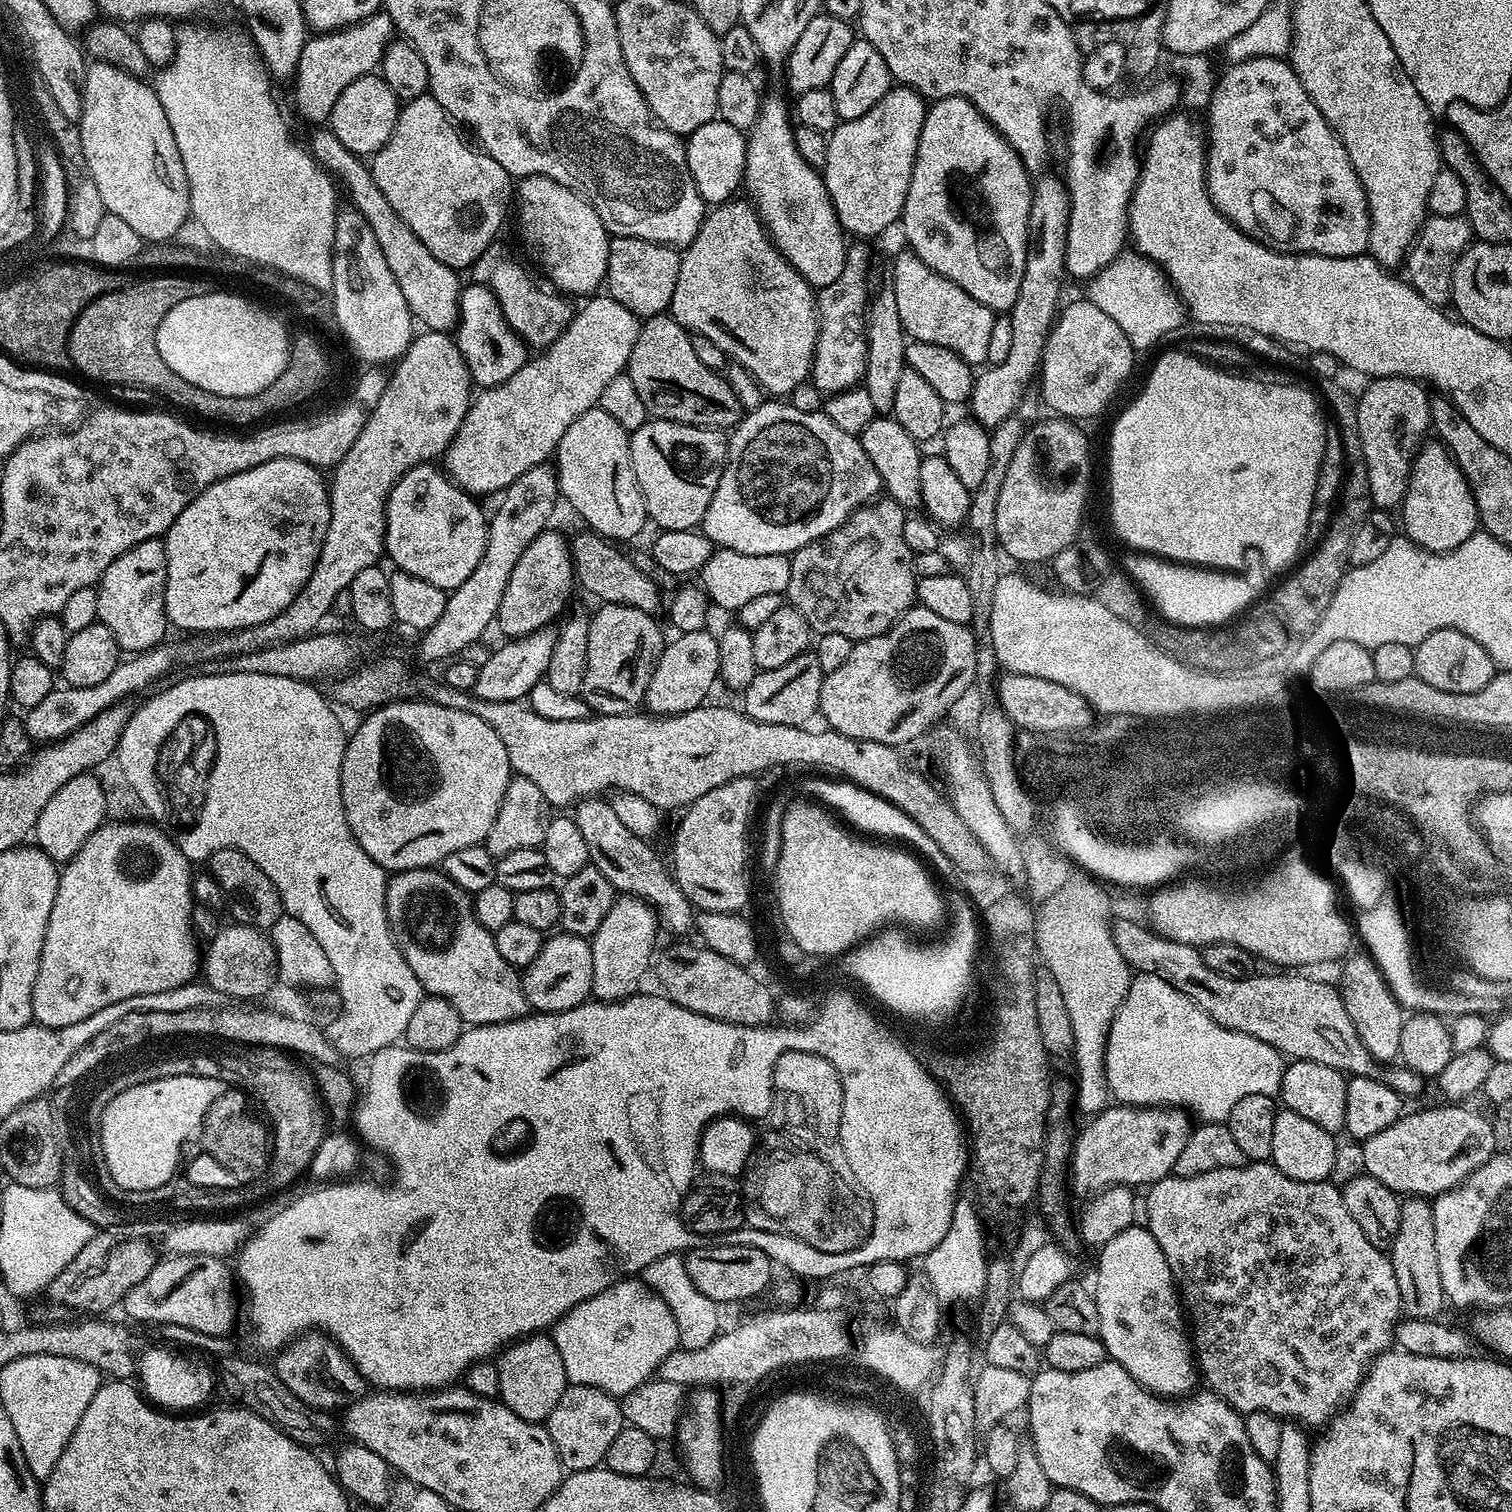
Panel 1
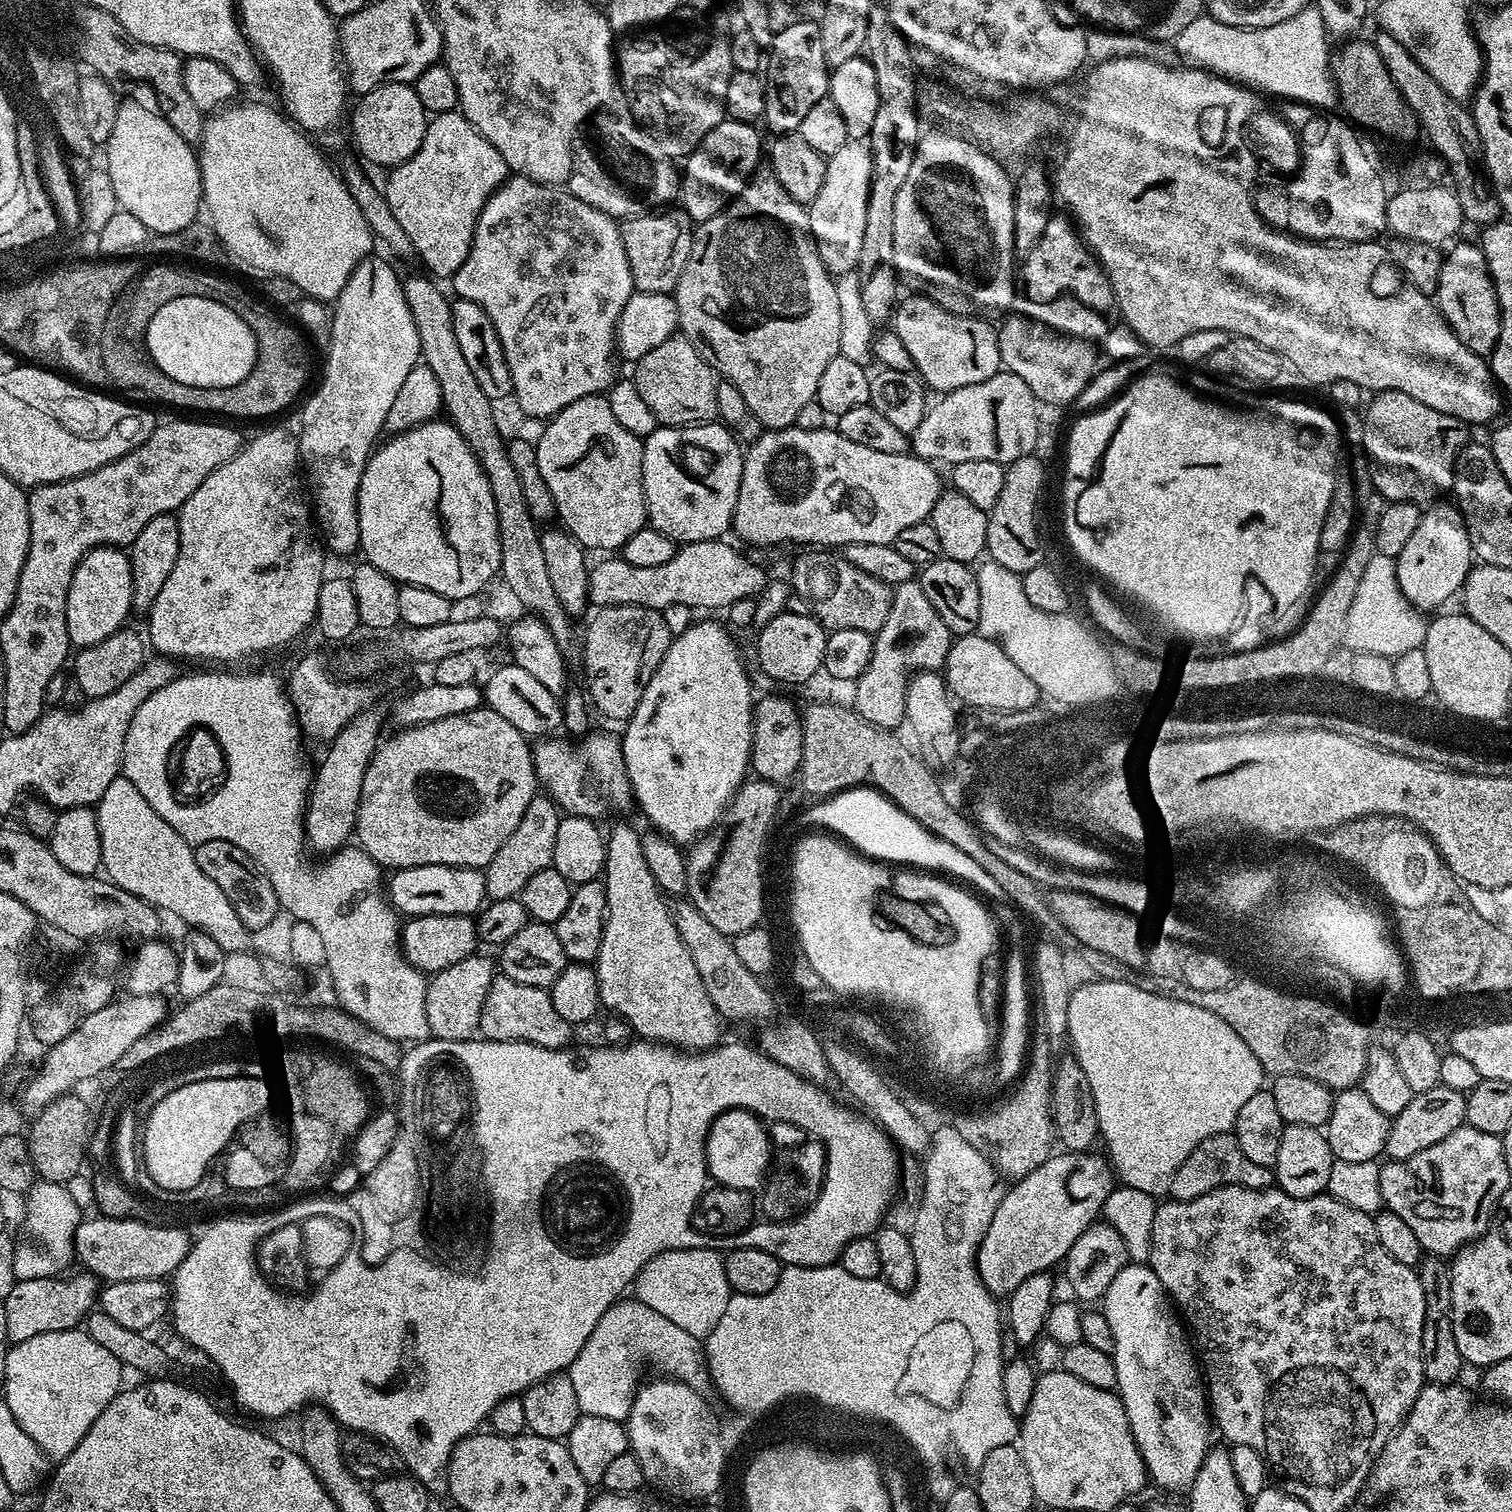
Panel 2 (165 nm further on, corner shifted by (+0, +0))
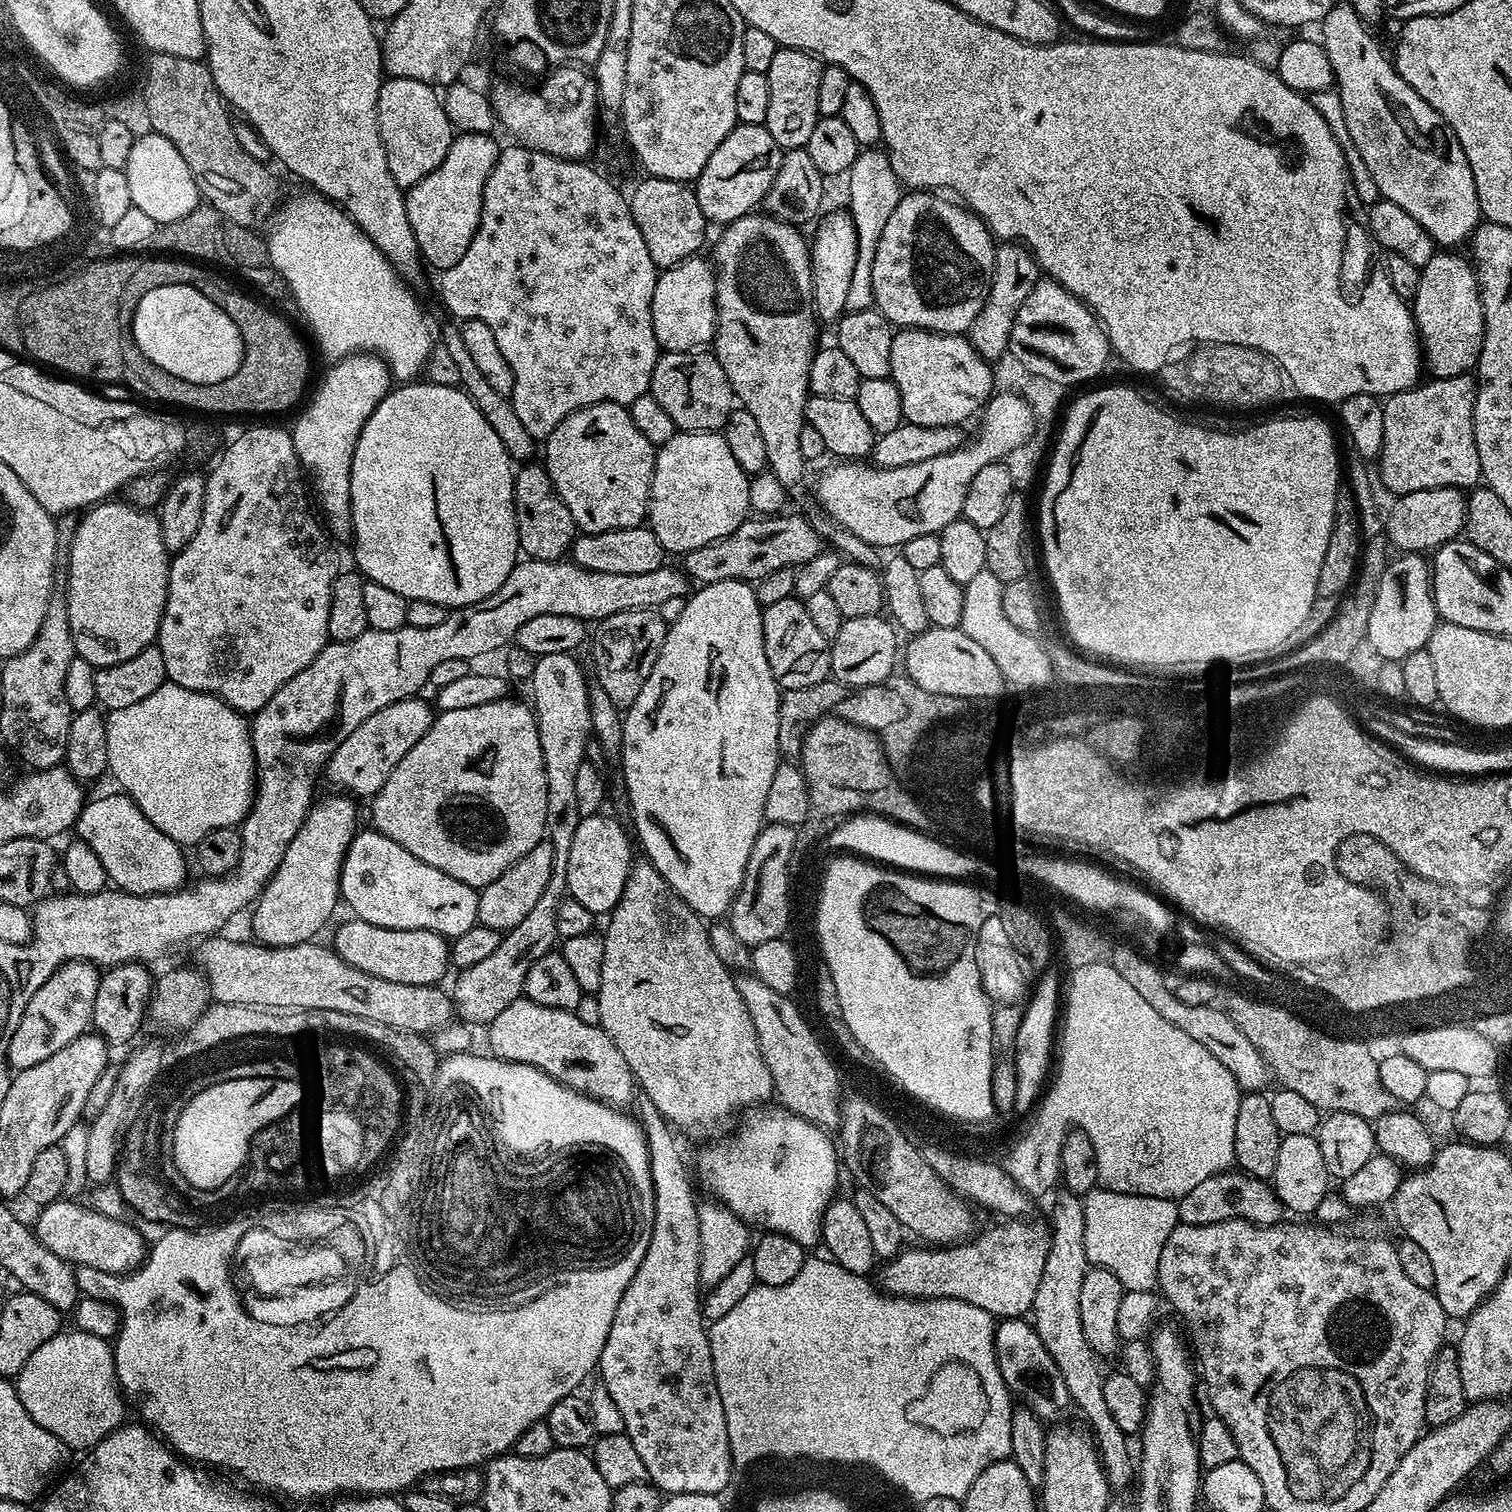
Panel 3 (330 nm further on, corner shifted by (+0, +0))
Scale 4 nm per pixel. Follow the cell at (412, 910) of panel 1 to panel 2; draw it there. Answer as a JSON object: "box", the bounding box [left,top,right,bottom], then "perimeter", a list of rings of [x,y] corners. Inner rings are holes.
{"box":[479,974,574,1048],"perimeter":[[[503,974],[493,979],[490,990],[486,994],[486,1002],[482,1006],[479,1035],[483,1039],[498,1042],[526,1042],[543,1048],[566,1048],[573,1043],[572,1032],[574,1032],[573,1025],[568,1024],[566,1018],[560,1017],[558,1010],[554,1010],[551,991],[514,982],[514,978]]]}

